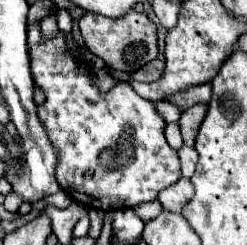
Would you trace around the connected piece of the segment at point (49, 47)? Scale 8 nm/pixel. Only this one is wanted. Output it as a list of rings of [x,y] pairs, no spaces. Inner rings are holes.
[[[29,22],[27,44],[31,56],[31,72],[39,90],[45,94],[45,104],[41,106],[41,122],[45,122],[49,138],[53,138],[57,142],[57,148],[61,150],[61,162],[57,164],[57,182],[61,182],[61,188],[73,200],[87,208],[103,212],[131,208],[139,202],[155,200],[163,188],[175,184],[181,178],[177,150],[167,144],[163,136],[165,122],[155,112],[155,106],[149,100],[139,98],[139,94],[135,94],[135,90],[127,82],[119,82],[103,94],[93,84],[89,66],[69,54],[65,46],[65,34],[61,30],[57,32],[57,36],[45,40],[41,22]]]

